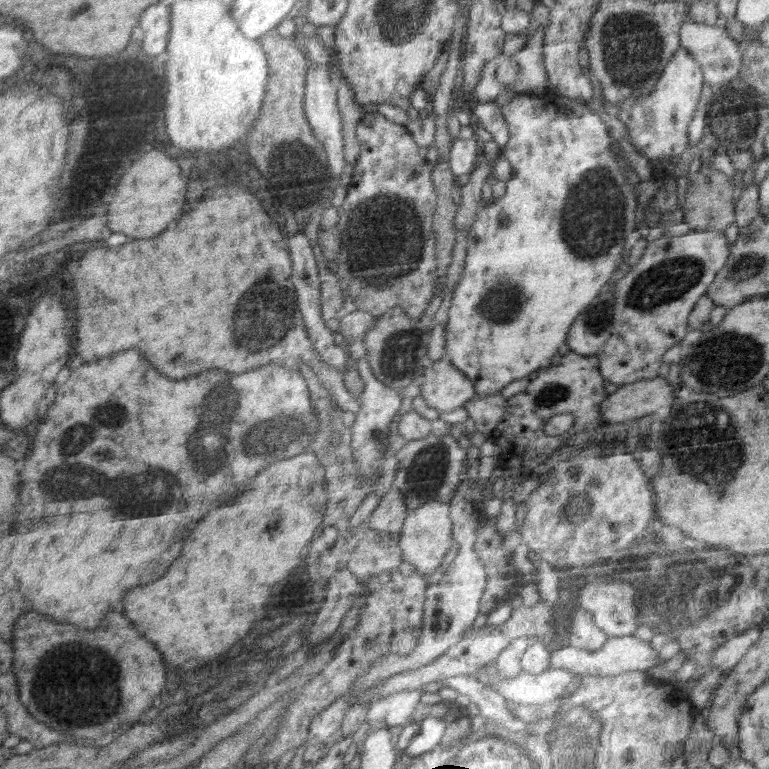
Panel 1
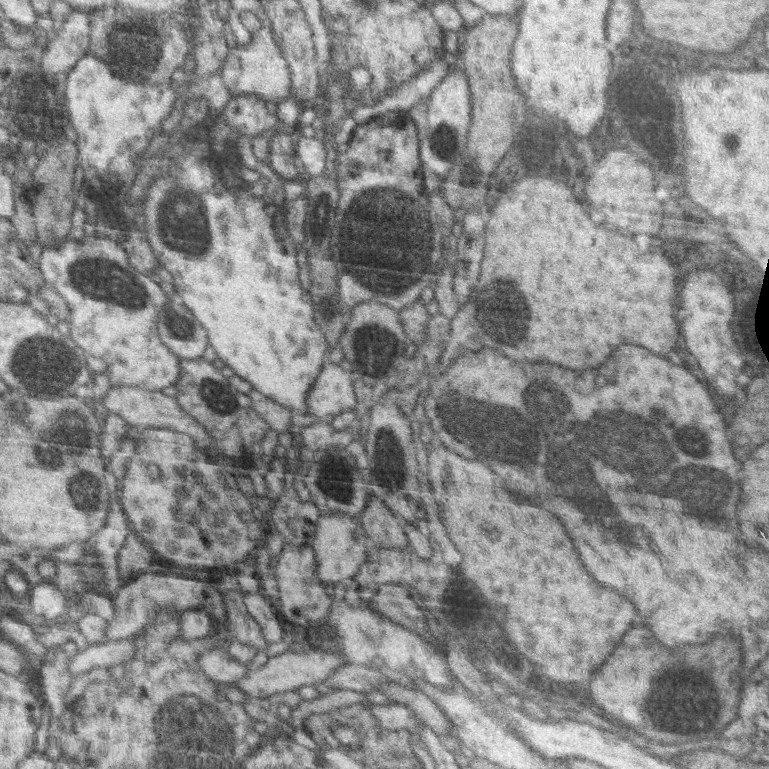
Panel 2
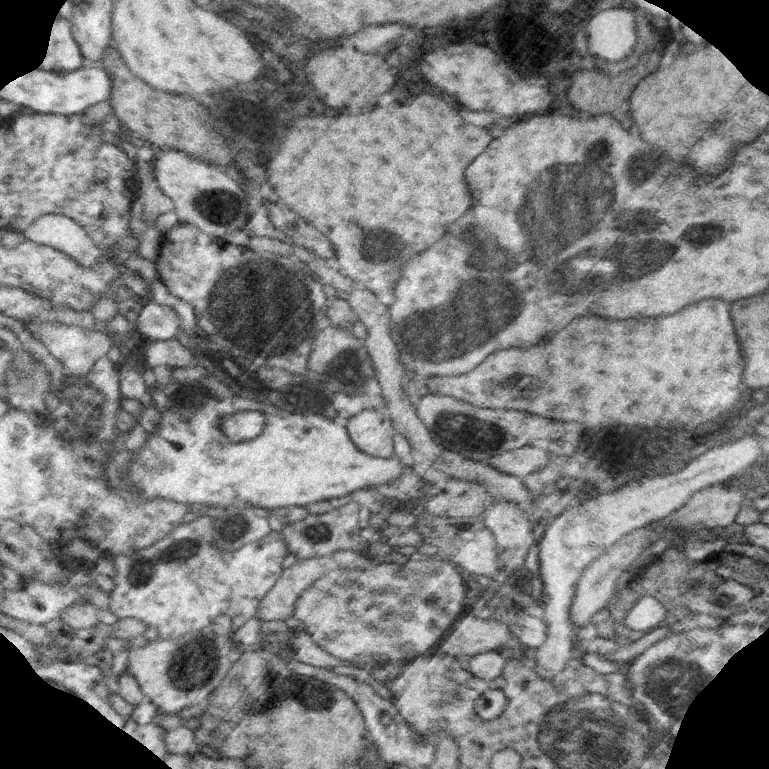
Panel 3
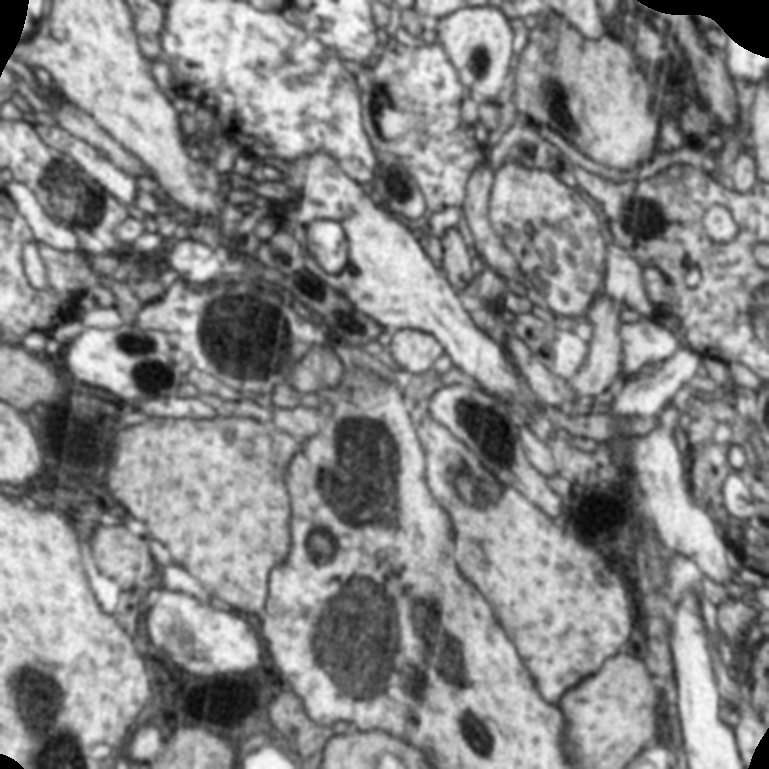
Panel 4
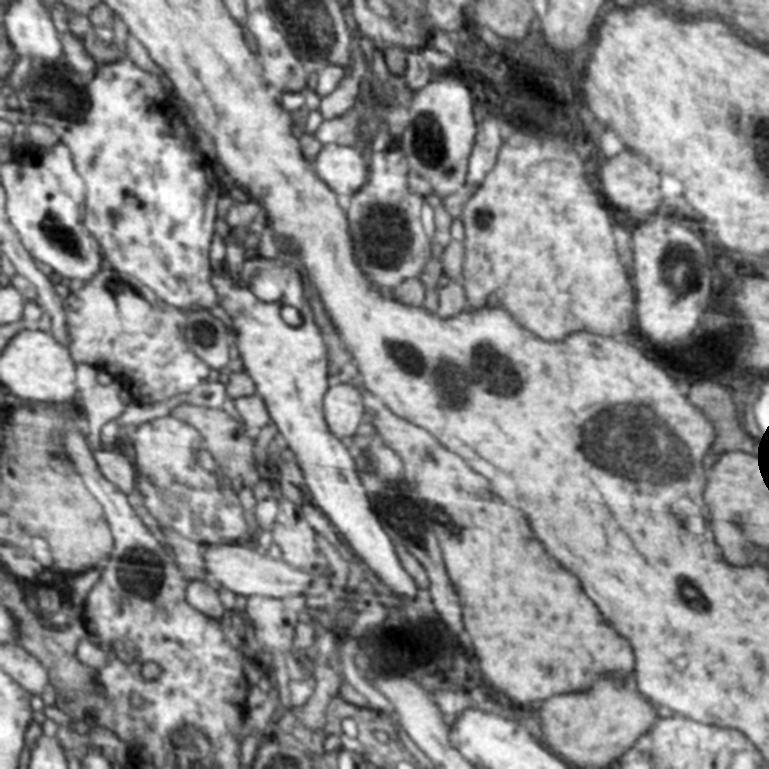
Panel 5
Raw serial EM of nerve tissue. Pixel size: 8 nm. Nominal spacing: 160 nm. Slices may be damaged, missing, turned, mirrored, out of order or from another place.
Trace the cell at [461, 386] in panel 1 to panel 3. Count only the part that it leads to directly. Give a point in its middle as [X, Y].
[372, 428]

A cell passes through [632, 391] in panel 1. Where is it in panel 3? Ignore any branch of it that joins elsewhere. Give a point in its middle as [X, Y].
[279, 603]

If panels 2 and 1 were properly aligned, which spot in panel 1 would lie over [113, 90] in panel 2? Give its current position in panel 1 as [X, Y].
[655, 90]

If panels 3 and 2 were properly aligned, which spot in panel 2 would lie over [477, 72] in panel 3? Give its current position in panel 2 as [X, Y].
[699, 299]

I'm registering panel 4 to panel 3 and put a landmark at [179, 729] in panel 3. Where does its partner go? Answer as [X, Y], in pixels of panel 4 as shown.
[519, 7]

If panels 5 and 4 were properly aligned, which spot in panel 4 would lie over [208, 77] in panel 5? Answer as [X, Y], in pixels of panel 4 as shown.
[150, 118]

